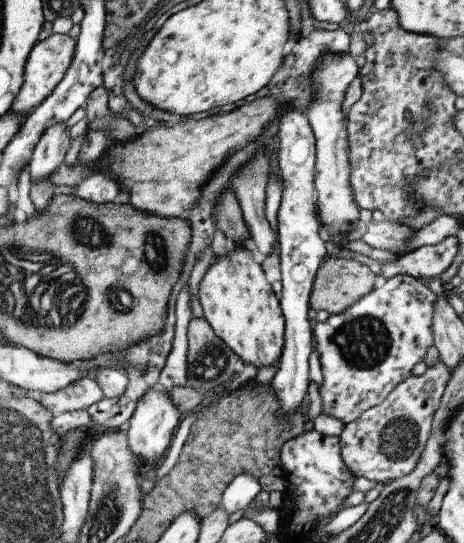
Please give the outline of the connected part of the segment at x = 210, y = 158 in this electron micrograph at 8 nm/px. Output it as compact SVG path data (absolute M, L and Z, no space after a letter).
M268 96L258 98L253 102L246 103L224 115L213 115L201 120L187 120L175 126L154 125L142 132L137 139L116 144L109 149L99 160L85 164L76 161L73 165L60 164L50 175L49 183L58 187L59 190L72 191L77 188L86 178L93 173L102 172L115 178L120 184L122 191L129 196L129 204L136 209L145 210L151 214L158 214L165 218L182 217L182 213L191 209L200 199L201 191L205 183L222 167L222 164L238 149L242 149L252 139L260 137L268 123L279 117L276 114L278 97Z

